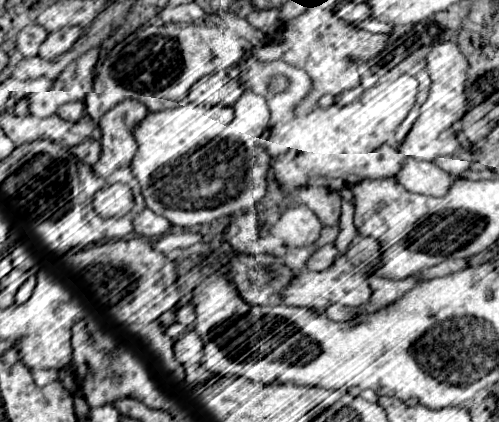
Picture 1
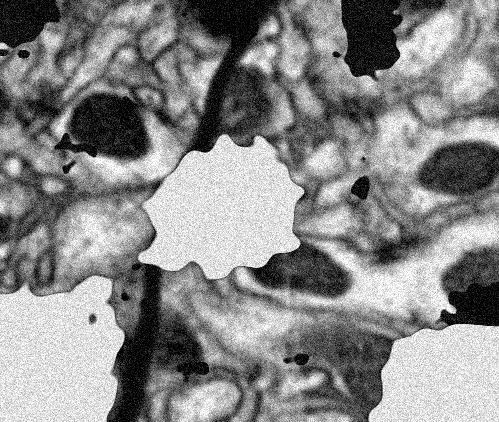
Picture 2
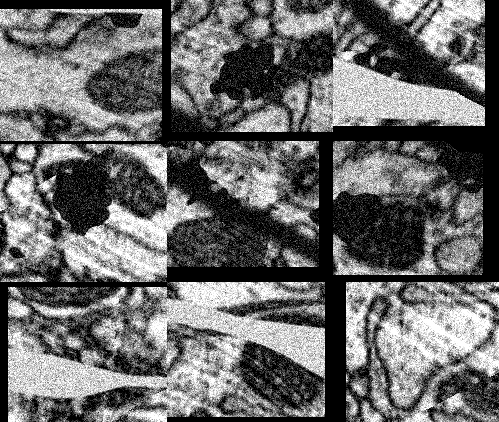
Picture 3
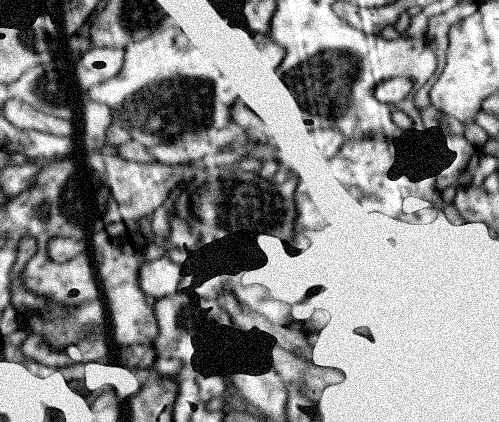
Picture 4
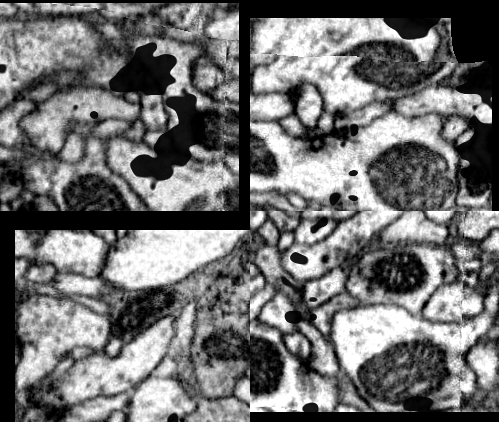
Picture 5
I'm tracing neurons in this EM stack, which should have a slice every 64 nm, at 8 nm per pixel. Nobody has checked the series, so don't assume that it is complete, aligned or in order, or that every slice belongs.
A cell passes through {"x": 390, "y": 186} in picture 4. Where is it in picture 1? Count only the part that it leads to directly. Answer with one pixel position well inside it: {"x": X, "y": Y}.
{"x": 346, "y": 283}

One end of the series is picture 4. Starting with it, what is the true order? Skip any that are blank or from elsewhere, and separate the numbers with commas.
4, 3, 1, 2, 5

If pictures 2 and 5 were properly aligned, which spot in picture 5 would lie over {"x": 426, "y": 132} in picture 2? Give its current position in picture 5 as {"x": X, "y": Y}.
{"x": 348, "y": 26}

